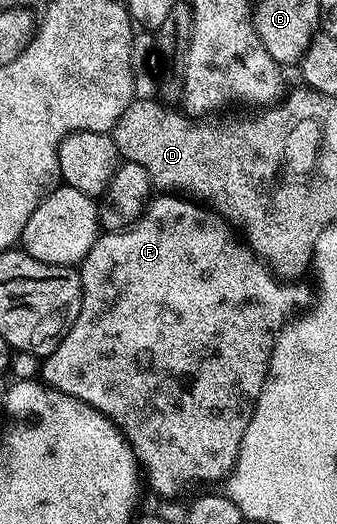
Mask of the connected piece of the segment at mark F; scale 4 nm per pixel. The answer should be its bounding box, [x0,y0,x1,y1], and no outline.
[42,194,306,496]

